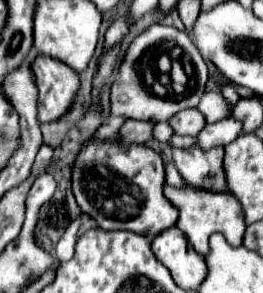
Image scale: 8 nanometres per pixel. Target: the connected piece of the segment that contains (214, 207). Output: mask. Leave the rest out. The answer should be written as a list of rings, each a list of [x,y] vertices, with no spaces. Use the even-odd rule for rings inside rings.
[[[165,187],[167,199],[171,199],[171,203],[175,203],[175,207],[179,209],[179,221],[177,227],[187,235],[187,239],[191,241],[191,245],[201,253],[207,255],[209,253],[209,237],[219,231],[227,237],[227,241],[235,247],[239,247],[243,243],[243,235],[245,235],[245,217],[243,217],[243,209],[241,203],[237,201],[237,197],[233,193],[211,193],[205,189],[195,189],[195,187],[185,187],[185,189],[175,189],[175,187]]]

